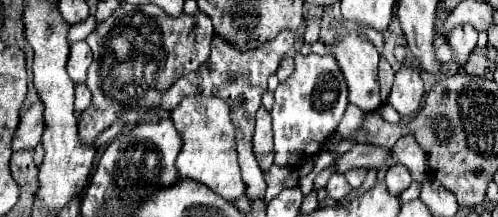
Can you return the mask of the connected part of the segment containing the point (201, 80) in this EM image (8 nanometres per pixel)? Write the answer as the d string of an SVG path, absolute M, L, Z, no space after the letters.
M282 31L274 39L270 39L268 43L264 43L264 45L252 49L252 51L240 51L230 41L226 41L224 37L214 35L212 53L210 53L208 61L204 65L200 65L198 71L192 71L188 75L176 79L174 85L164 93L162 103L160 103L160 107L166 109L166 111L176 109L180 99L184 99L188 95L218 95L220 99L224 99L228 103L230 115L232 115L232 123L236 127L238 161L240 161L240 169L242 169L242 179L246 183L248 199L264 197L264 189L266 189L266 183L264 183L264 177L262 177L262 169L258 167L256 157L254 157L254 149L252 149L254 115L262 107L262 95L266 93L268 77L276 73L280 61L290 53L290 49L294 45L294 39L296 39L296 35L292 31Z

